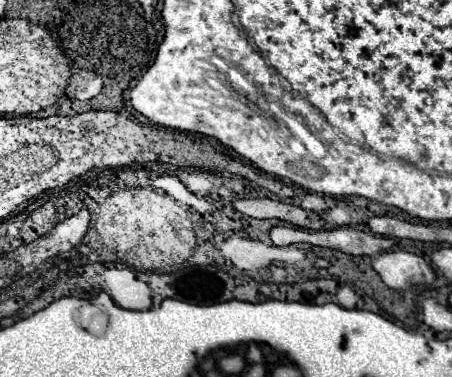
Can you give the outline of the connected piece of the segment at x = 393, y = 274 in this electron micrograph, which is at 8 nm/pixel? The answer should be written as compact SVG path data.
M396 249L380 253L374 259L374 269L382 281L396 291L404 291L412 285L428 285L436 279L434 269L424 261L424 257Z

